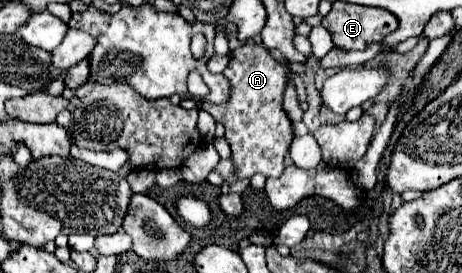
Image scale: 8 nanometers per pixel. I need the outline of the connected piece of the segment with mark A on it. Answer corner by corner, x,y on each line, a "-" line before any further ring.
264,45
236,47
232,51
230,65
224,75
232,83
232,95
224,105
212,105
208,101
202,103
202,109
208,111
214,121
222,123
226,133
226,141
232,149
234,175
238,179
250,179
254,173
262,173
264,177
278,177
284,171
284,155
294,139
292,121
288,119
282,97
288,83
288,67
280,65
272,59
270,51

